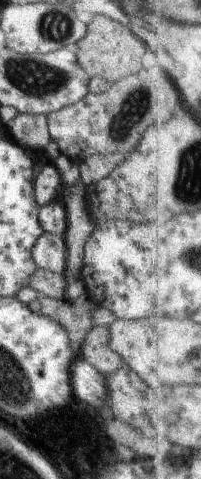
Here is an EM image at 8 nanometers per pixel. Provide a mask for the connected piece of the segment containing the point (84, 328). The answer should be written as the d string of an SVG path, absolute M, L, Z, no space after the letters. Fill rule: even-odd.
M39 294L35 300L26 304L29 310L37 314L44 314L61 325L70 340L71 350L75 356L79 357L82 354L86 334L93 325L91 310L95 308L95 304L85 294L81 296L81 299L83 300L82 306L76 307L68 300L58 301Z

